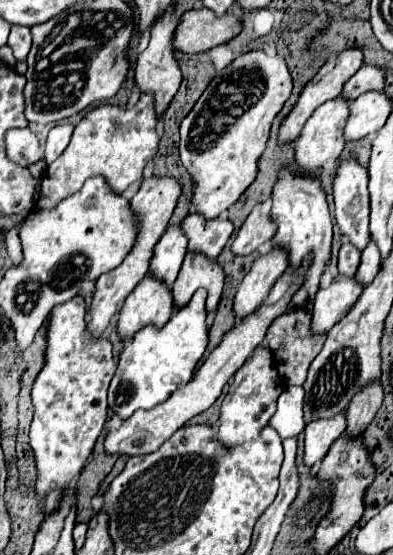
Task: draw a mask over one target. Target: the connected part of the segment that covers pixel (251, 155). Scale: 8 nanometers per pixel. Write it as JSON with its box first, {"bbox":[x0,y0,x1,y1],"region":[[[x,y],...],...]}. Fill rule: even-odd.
{"bbox":[181,50,291,218],"region":[[[253,50],[237,56],[223,68],[181,122],[181,162],[195,182],[193,206],[205,218],[217,218],[251,186],[271,124],[289,96],[291,74],[285,58]]]}

